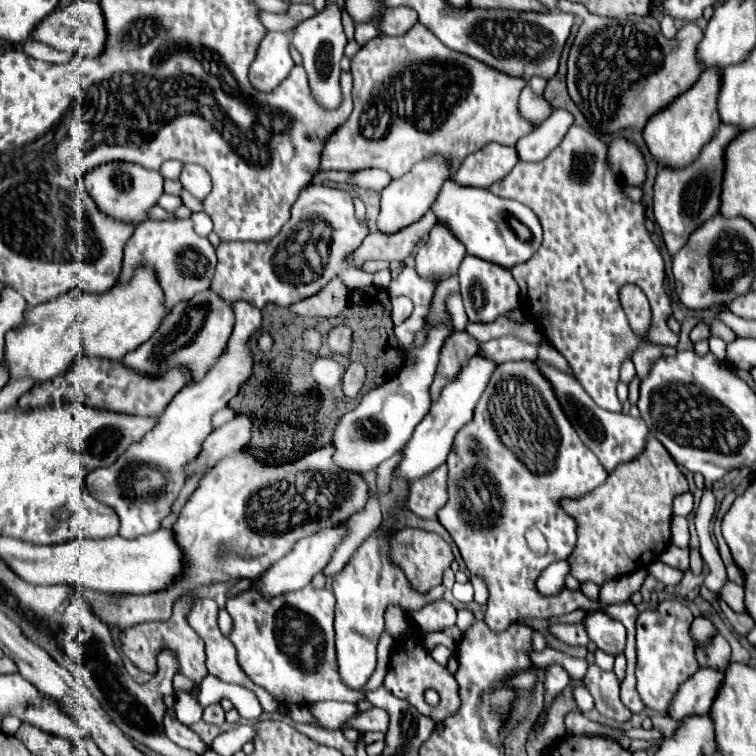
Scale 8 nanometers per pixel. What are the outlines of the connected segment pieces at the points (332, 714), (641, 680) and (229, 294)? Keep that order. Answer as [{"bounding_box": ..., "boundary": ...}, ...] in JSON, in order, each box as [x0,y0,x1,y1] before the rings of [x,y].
[{"bounding_box":[308,702,358,728],"boundary":[[[314,702],[308,706],[308,710],[318,720],[318,724],[326,728],[340,728],[342,722],[358,712],[358,708],[348,702]]]},{"bounding_box":[636,600,698,712],"boundary":[[[664,600],[656,610],[644,610],[636,622],[636,648],[638,648],[638,666],[636,666],[636,688],[642,702],[656,710],[666,712],[668,704],[682,682],[686,682],[696,670],[698,662],[694,658],[694,644],[688,634],[694,616],[684,602]]]},{"bounding_box":[212,184,370,308],"boundary":[[[310,184],[306,186],[306,190],[302,190],[298,200],[294,202],[290,222],[286,222],[286,226],[282,228],[282,234],[274,236],[270,242],[258,242],[258,244],[256,242],[222,242],[216,248],[218,266],[212,280],[212,290],[218,292],[222,300],[230,300],[230,302],[246,300],[254,304],[256,308],[264,308],[266,304],[290,306],[298,300],[306,300],[318,294],[318,290],[322,290],[322,286],[326,286],[330,278],[342,278],[342,282],[346,282],[346,286],[354,290],[366,288],[370,284],[370,274],[346,264],[346,256],[360,246],[366,234],[368,234],[368,228],[364,222],[360,224],[356,220],[354,202],[346,190],[330,188],[324,184],[320,186]]]}]

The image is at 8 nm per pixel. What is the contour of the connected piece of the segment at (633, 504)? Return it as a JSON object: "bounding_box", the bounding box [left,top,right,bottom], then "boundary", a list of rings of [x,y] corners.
{"bounding_box":[566,436,688,586],"boundary":[[[654,436],[648,440],[650,442],[646,444],[646,450],[640,458],[618,466],[614,472],[610,472],[608,480],[602,486],[598,486],[596,490],[588,492],[586,496],[582,496],[578,500],[570,500],[570,504],[566,508],[566,512],[572,518],[576,518],[576,522],[578,522],[578,544],[574,548],[574,554],[568,558],[568,562],[572,566],[570,574],[580,584],[590,580],[590,582],[596,582],[600,586],[606,580],[614,580],[618,576],[646,568],[670,544],[672,500],[678,492],[688,490],[688,482],[686,482],[686,476],[680,472],[678,464],[664,450],[662,442],[658,442]]]}

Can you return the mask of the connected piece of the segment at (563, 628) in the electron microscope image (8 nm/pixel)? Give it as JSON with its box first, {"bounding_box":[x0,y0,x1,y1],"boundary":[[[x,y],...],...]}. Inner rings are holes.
{"bounding_box":[550,622,588,644],"boundary":[[[576,622],[576,624],[554,624],[550,628],[550,632],[554,636],[558,636],[566,644],[588,644],[586,630],[584,630],[582,622]]]}

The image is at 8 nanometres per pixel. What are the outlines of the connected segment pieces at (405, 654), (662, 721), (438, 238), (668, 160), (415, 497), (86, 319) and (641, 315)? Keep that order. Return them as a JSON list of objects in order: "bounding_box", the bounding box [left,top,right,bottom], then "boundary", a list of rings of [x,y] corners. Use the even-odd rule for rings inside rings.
[{"bounding_box":[384,606,460,722],"boundary":[[[388,606],[386,608],[386,632],[394,638],[394,652],[390,654],[390,668],[384,678],[386,690],[390,690],[396,698],[408,700],[420,714],[434,718],[434,722],[442,722],[442,718],[448,718],[458,710],[460,698],[458,698],[458,682],[454,682],[452,672],[446,666],[440,666],[422,646],[422,634],[414,626],[414,622],[408,618],[408,614],[400,606]],[[434,688],[440,694],[440,704],[430,706],[424,702],[424,690]]]},{"bounding_box":[652,714,680,738],"boundary":[[[656,714],[656,716],[652,718],[652,722],[654,722],[654,728],[656,728],[658,732],[662,732],[664,738],[672,738],[672,736],[676,734],[676,730],[678,730],[678,724],[680,724],[680,722],[676,722],[674,718],[670,718],[668,714]]]},{"bounding_box":[416,224,466,280],"boundary":[[[436,224],[430,230],[430,238],[418,248],[416,272],[426,280],[442,280],[454,276],[466,254],[466,248],[456,240],[446,226]]]},{"bounding_box":[644,70,720,168],"boundary":[[[706,70],[690,90],[686,90],[682,96],[678,96],[678,100],[674,100],[670,106],[666,106],[648,120],[644,128],[644,142],[648,146],[650,156],[660,166],[666,168],[690,166],[702,152],[702,146],[710,142],[710,136],[716,134],[720,126],[716,110],[718,86],[720,86],[720,70]]]},{"bounding_box":[408,466,448,520],"boundary":[[[440,466],[430,476],[410,482],[408,508],[420,518],[438,520],[438,510],[448,502],[448,468]]]},{"bounding_box":[6,266,166,384],"boundary":[[[150,266],[138,268],[128,284],[116,284],[104,294],[70,290],[52,302],[30,308],[26,322],[6,334],[10,380],[30,378],[34,384],[42,384],[66,372],[80,356],[122,360],[158,330],[166,314],[162,288]]]},{"bounding_box":[618,286,650,334],"boundary":[[[622,286],[618,296],[632,330],[636,334],[644,334],[650,324],[650,304],[646,300],[646,294],[642,294],[638,286]]]}]

